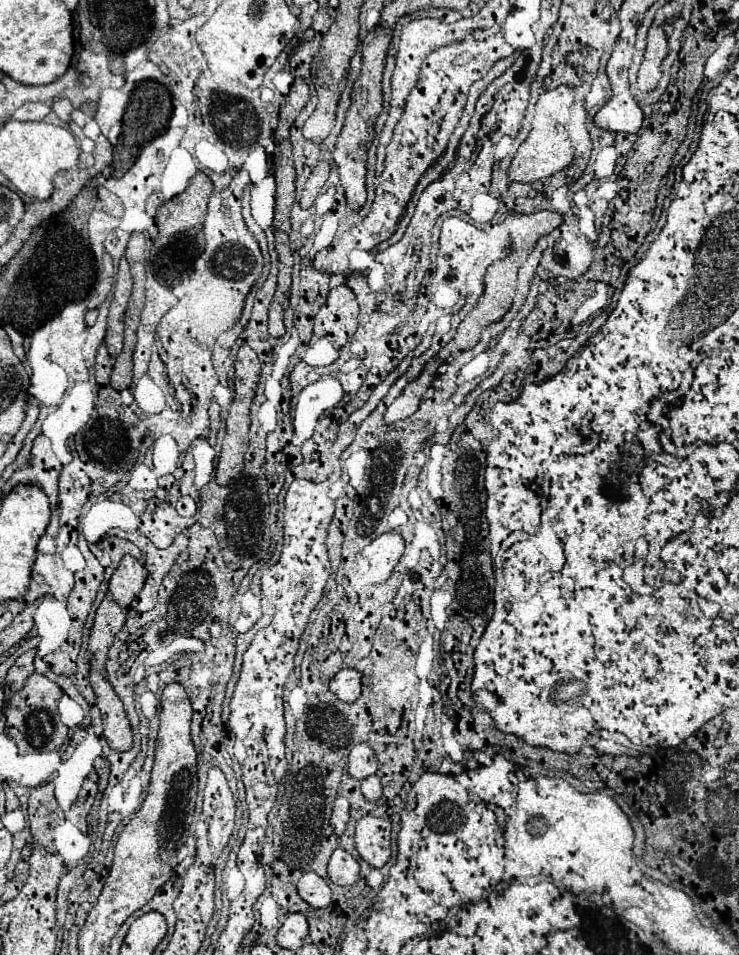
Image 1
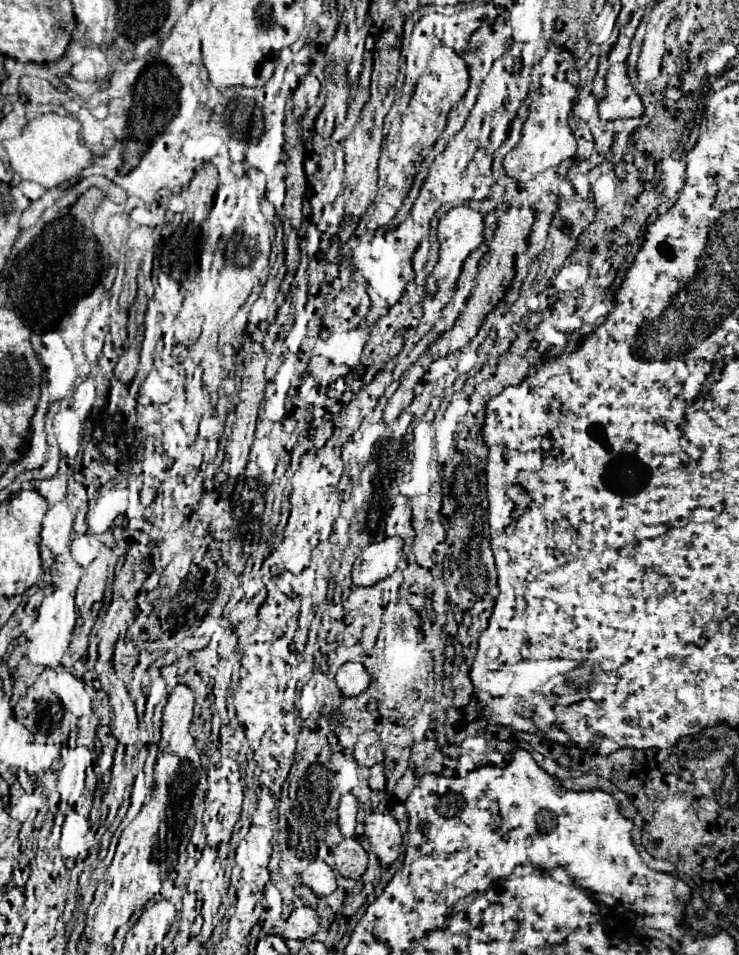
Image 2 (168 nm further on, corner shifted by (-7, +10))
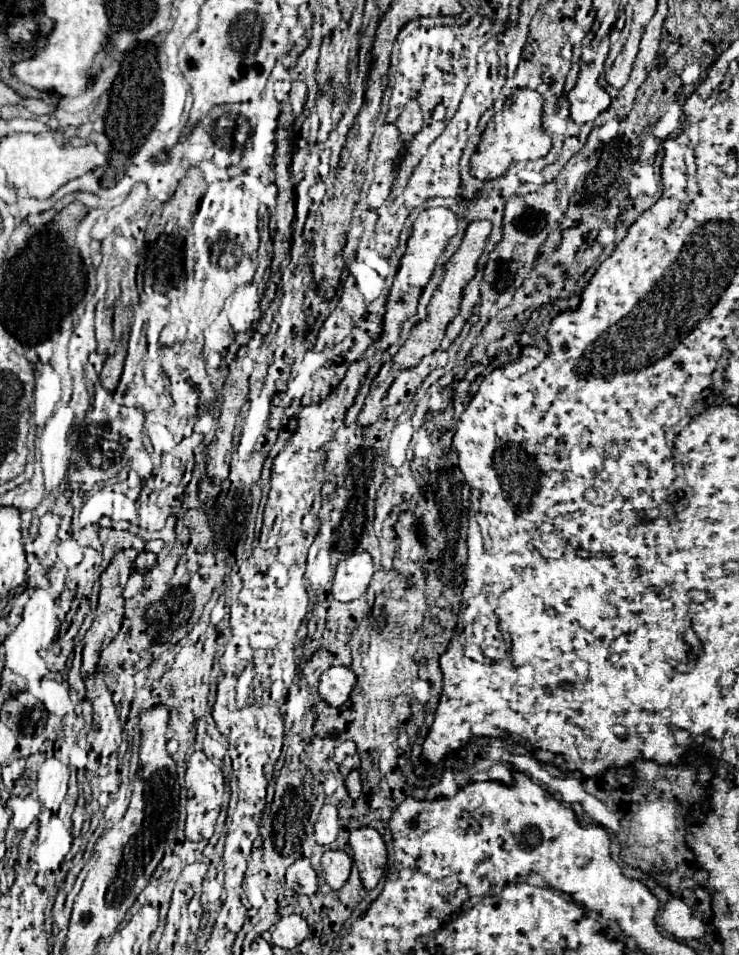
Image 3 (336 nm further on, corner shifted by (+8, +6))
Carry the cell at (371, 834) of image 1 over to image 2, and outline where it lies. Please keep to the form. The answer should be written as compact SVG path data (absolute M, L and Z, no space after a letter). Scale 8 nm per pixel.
M372 811L364 823L364 837L368 839L370 851L380 859L382 867L390 867L400 857L402 833L392 815Z

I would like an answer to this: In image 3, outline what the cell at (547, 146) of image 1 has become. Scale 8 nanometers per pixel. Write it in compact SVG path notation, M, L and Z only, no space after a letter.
M521 89L511 95L493 121L487 125L483 143L471 157L471 175L477 179L499 179L507 173L513 163L545 157L551 151L551 137L541 127L545 97L533 89Z

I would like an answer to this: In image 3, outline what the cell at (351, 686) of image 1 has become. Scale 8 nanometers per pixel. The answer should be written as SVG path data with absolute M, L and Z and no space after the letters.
M329 667L319 679L319 695L331 707L341 707L355 687L355 679L355 673L347 667Z

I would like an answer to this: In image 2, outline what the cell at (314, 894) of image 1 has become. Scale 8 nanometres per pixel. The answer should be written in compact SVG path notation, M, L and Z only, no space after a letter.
M316 859L312 861L304 873L302 873L302 883L310 887L318 895L330 895L336 891L336 875L332 867L328 867L324 861Z

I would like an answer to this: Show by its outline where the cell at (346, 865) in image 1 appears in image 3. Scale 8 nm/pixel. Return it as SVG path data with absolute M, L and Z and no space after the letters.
M327 849L321 859L321 871L331 889L341 889L349 879L351 857L341 849Z

